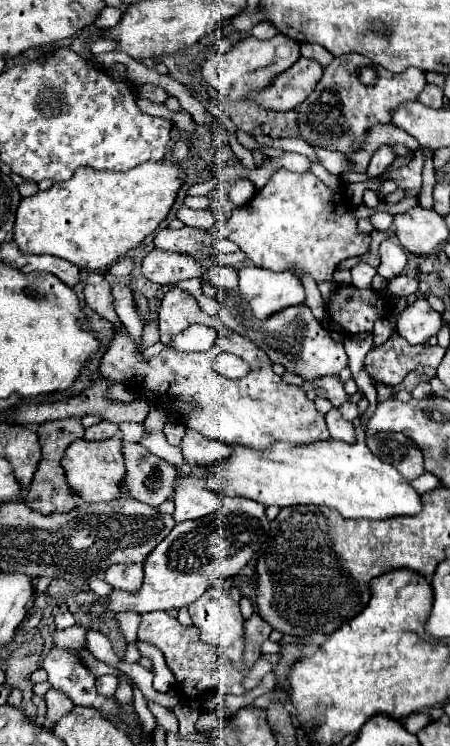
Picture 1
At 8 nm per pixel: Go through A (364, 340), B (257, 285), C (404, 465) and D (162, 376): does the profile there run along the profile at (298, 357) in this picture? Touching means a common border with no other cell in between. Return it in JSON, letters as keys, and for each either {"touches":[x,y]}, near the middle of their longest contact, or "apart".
{"A":{"touches":[345,353]},"B":{"touches":[266,317]},"C":"apart","D":{"touches":[245,337]}}

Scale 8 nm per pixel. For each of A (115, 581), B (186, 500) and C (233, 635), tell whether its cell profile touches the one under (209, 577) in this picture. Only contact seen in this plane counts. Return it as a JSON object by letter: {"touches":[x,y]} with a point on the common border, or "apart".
{"A":{"touches":[139,588]},"B":{"touches":[204,515]},"C":{"touches":[199,596]}}

